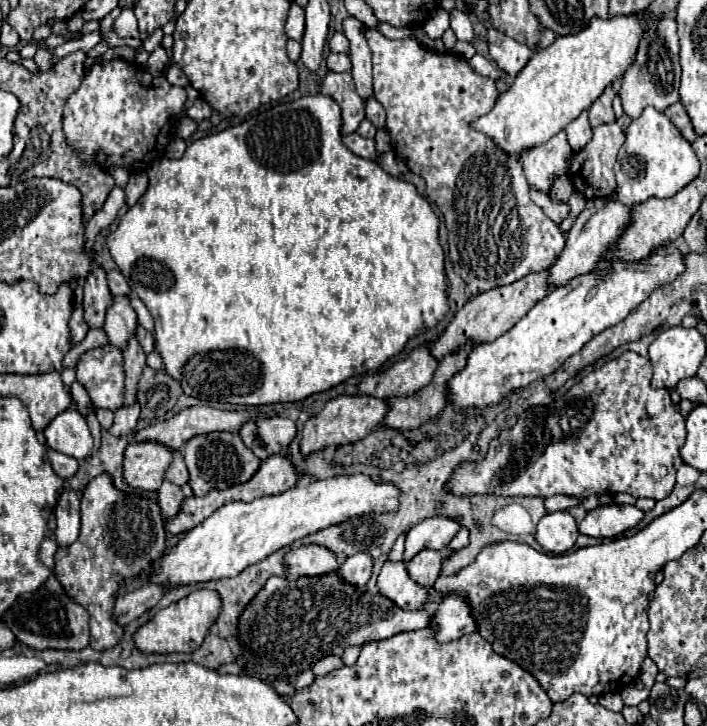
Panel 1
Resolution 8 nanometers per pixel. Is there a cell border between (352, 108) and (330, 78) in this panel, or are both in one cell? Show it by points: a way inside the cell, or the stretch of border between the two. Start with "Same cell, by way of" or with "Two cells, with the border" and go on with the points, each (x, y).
Same cell, by way of (338, 78)

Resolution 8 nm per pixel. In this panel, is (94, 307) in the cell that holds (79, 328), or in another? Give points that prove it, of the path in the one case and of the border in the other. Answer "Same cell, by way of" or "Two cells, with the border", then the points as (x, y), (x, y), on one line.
Two cells, with the border (83, 304), (85, 322), (87, 322), (90, 328)

